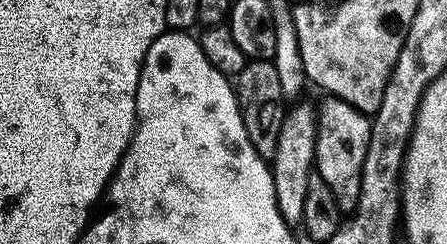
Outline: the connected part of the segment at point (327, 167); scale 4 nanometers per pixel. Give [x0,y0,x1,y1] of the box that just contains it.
[314,97,372,213]

